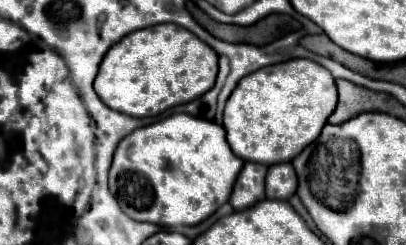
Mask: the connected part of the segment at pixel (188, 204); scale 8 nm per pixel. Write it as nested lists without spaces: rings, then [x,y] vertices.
[[[174,113],[162,121],[136,129],[118,143],[110,167],[110,193],[134,221],[148,221],[162,227],[198,225],[228,201],[242,165],[244,161],[230,149],[222,125],[188,113]]]

